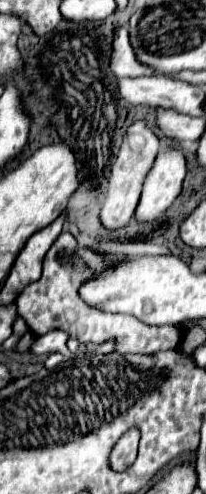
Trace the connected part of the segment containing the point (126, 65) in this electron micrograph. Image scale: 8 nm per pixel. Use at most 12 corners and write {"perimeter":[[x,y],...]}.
{"perimeter":[[116,27],[110,71],[116,77],[154,75],[134,59],[128,29]]}

